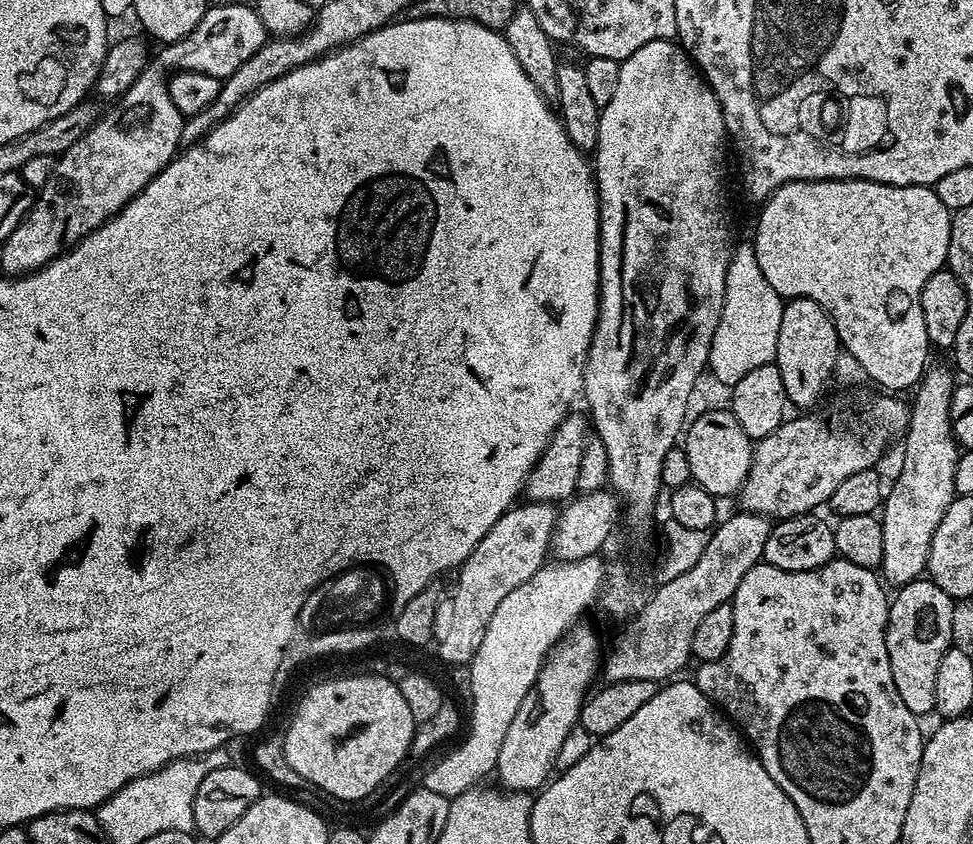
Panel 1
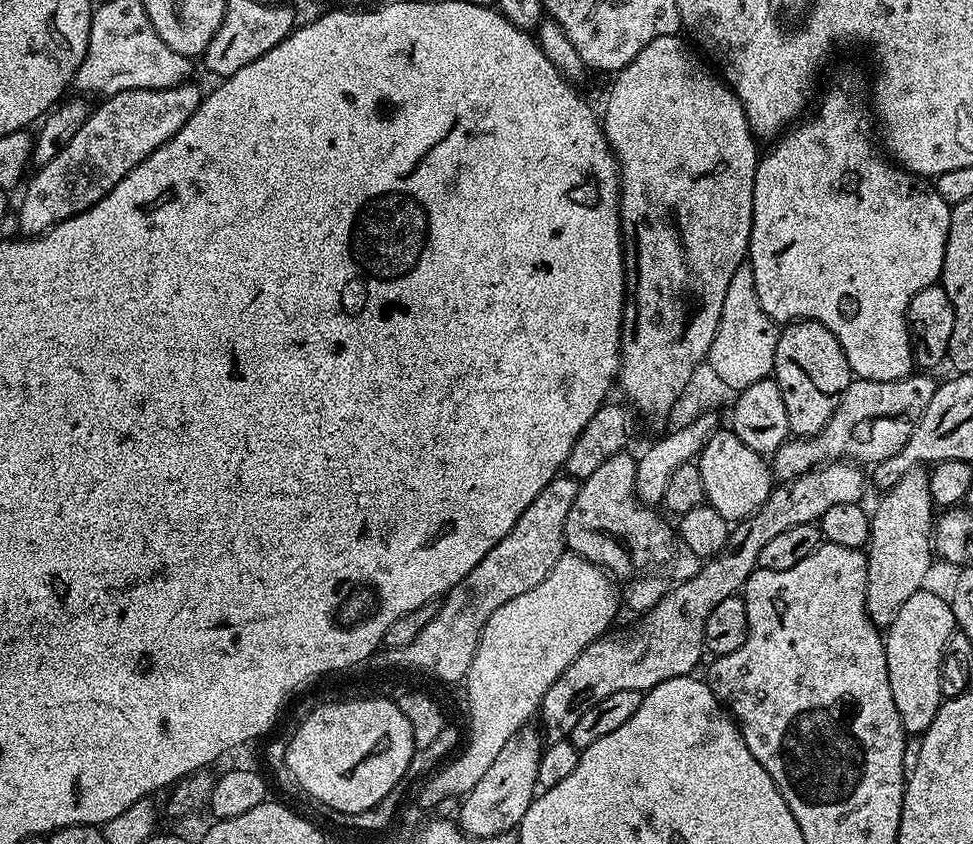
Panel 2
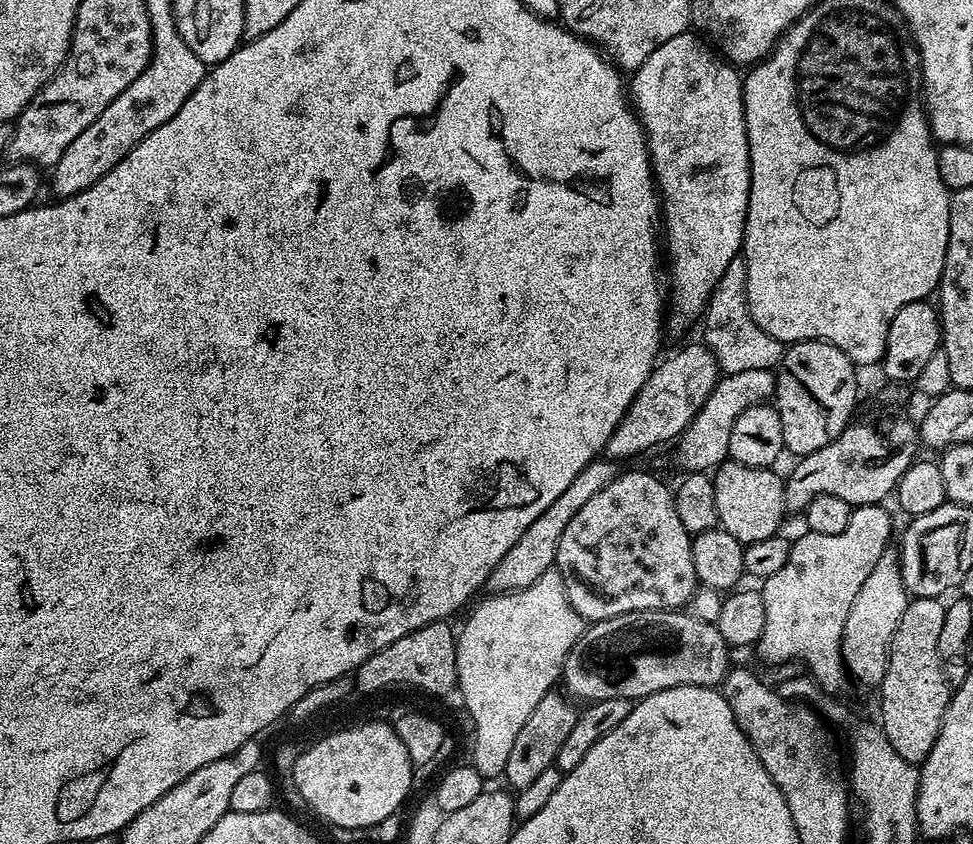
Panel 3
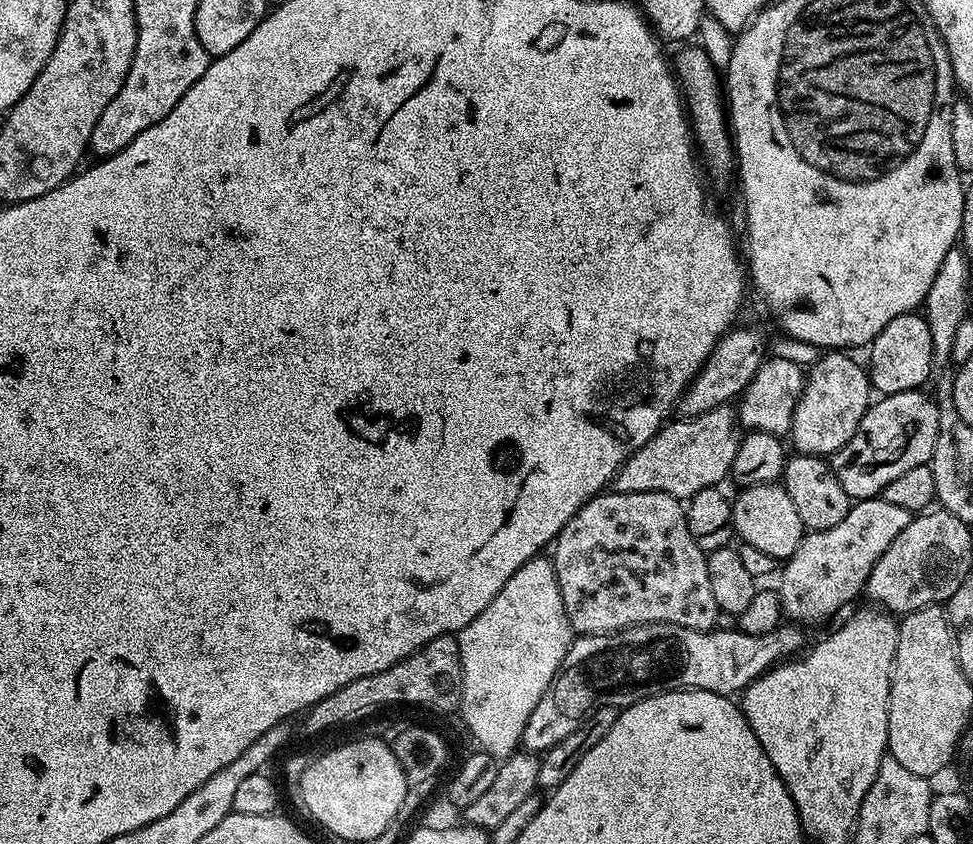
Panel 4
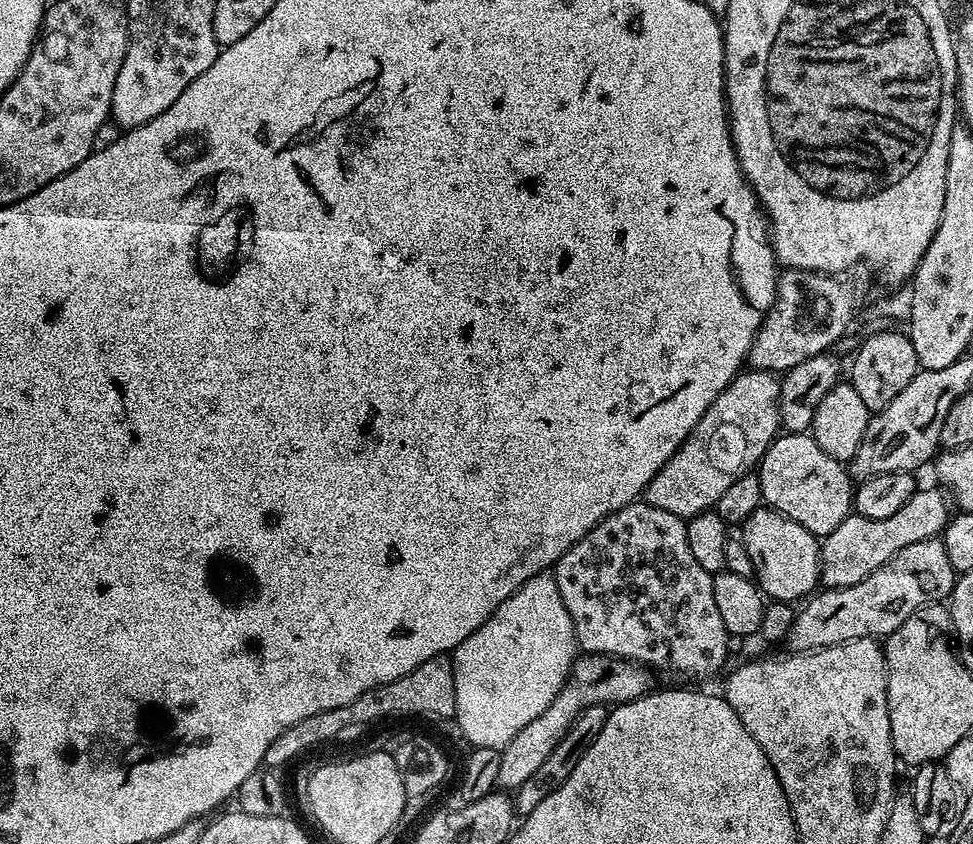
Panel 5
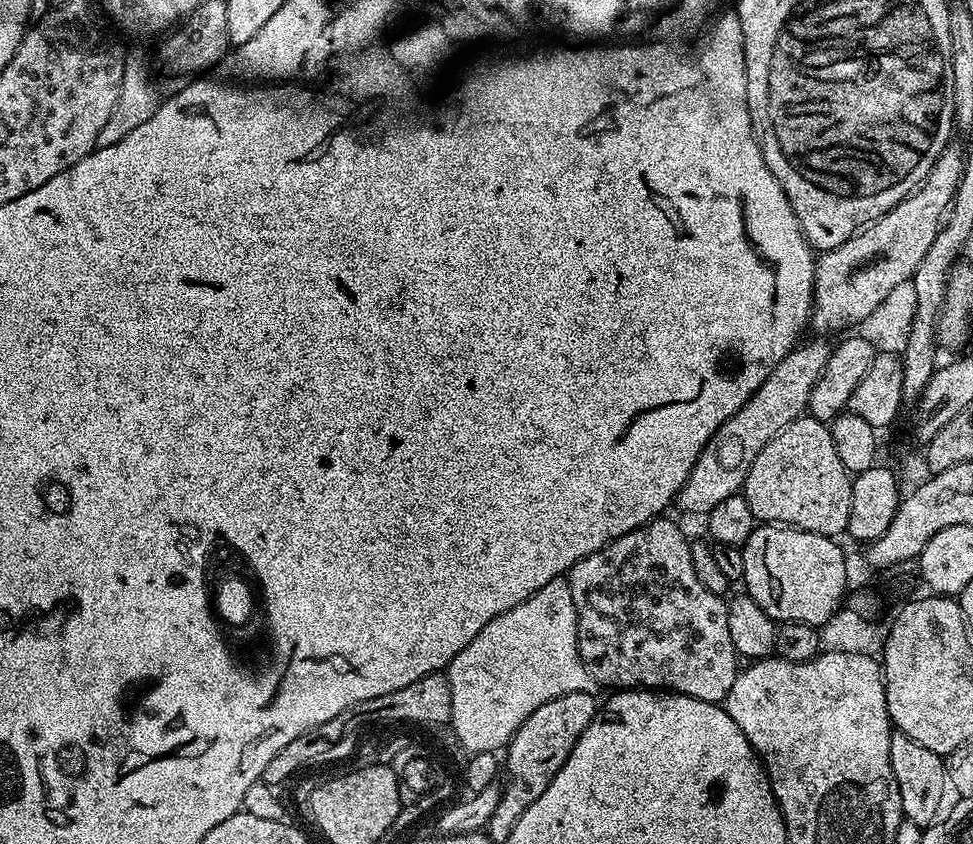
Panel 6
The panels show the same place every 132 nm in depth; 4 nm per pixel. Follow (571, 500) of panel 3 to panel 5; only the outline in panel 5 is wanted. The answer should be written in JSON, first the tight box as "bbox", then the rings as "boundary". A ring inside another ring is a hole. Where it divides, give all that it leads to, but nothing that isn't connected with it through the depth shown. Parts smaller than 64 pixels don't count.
{"bbox":[643,370,781,522],"boundary":[[[755,370],[741,371],[740,375],[734,377],[726,386],[726,390],[722,390],[722,394],[714,398],[706,414],[702,414],[692,433],[684,439],[678,451],[668,459],[666,466],[662,466],[658,474],[654,474],[654,478],[644,490],[643,503],[658,506],[658,510],[667,510],[669,514],[681,516],[686,522],[698,514],[715,509],[722,494],[726,494],[726,490],[730,490],[730,486],[734,486],[738,478],[742,478],[759,465],[766,450],[781,431],[780,381],[781,377],[777,373]]]}

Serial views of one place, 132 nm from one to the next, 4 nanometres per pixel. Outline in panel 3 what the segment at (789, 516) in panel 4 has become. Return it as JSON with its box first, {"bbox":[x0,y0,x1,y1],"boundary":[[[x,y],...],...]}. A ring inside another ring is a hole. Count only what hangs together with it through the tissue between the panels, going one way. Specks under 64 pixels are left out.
{"bbox":[712,459,786,544],"boundary":[[[727,459],[719,468],[715,469],[712,476],[714,482],[714,498],[718,501],[719,527],[726,529],[734,538],[738,538],[740,544],[753,544],[762,542],[762,538],[770,538],[781,531],[780,523],[786,517],[784,505],[785,477],[776,473],[772,468],[755,468],[754,466],[742,466],[732,459]]]}

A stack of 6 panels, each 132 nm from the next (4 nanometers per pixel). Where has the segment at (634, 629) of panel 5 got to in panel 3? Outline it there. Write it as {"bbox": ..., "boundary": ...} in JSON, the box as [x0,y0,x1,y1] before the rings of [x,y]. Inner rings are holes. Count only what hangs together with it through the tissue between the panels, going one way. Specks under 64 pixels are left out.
{"bbox":[554,471,698,622],"boundary":[[[621,471],[610,486],[602,486],[594,498],[586,501],[562,533],[554,567],[564,580],[570,606],[574,606],[585,622],[609,620],[631,612],[680,610],[689,603],[698,587],[692,536],[678,519],[673,489],[667,488],[652,472]]]}

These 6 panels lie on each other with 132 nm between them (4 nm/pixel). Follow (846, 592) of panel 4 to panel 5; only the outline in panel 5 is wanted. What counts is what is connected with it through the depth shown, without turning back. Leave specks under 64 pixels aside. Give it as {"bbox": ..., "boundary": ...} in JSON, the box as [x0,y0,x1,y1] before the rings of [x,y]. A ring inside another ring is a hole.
{"bbox":[820,487,950,588],"boundary":[[[939,487],[917,490],[890,518],[866,518],[855,514],[848,516],[838,530],[823,537],[820,544],[820,580],[824,588],[845,588],[862,582],[874,570],[878,570],[898,550],[906,550],[914,542],[939,537],[949,522],[950,500]]]}

